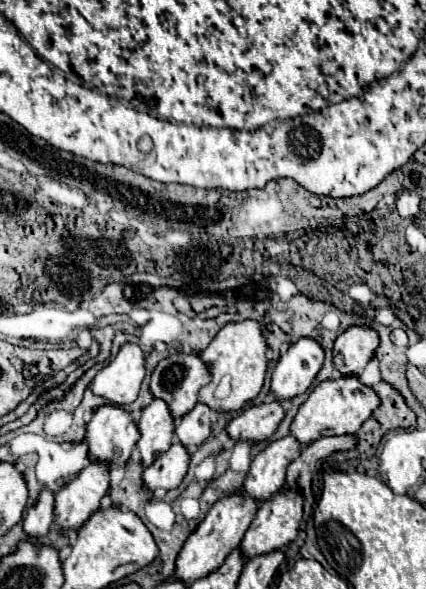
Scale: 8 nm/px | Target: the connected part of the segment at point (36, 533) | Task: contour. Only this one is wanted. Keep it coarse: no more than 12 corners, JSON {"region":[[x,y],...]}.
{"region":[[50,491],[40,493],[28,509],[22,529],[40,539],[52,525]]}

